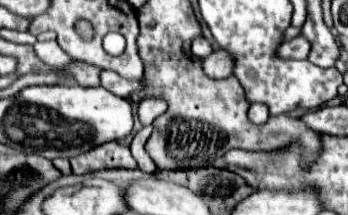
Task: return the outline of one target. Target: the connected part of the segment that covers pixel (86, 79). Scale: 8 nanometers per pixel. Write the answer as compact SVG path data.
M75 63L73 67L69 67L69 73L75 75L75 81L81 87L99 87L99 75L101 75L99 67L87 63Z

